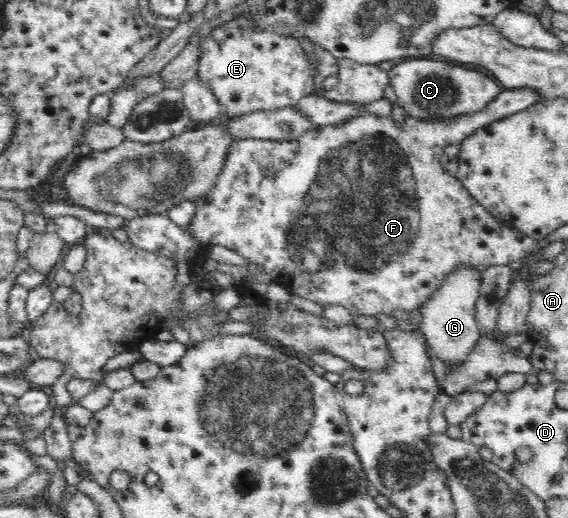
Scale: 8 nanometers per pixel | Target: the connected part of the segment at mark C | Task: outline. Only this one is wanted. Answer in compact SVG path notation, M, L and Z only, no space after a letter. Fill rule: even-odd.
M403 59L402 63L389 69L388 75L397 96L396 103L409 117L429 123L453 121L453 117L479 113L502 93L491 77L433 59Z

